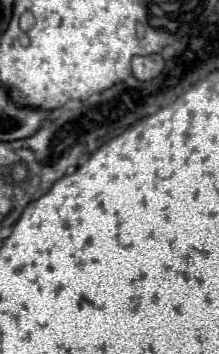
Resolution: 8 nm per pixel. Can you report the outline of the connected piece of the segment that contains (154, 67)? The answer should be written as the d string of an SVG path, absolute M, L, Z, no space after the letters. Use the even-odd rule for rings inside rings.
M148 55L148 57L134 57L132 59L132 73L140 81L152 81L164 69L162 55Z

